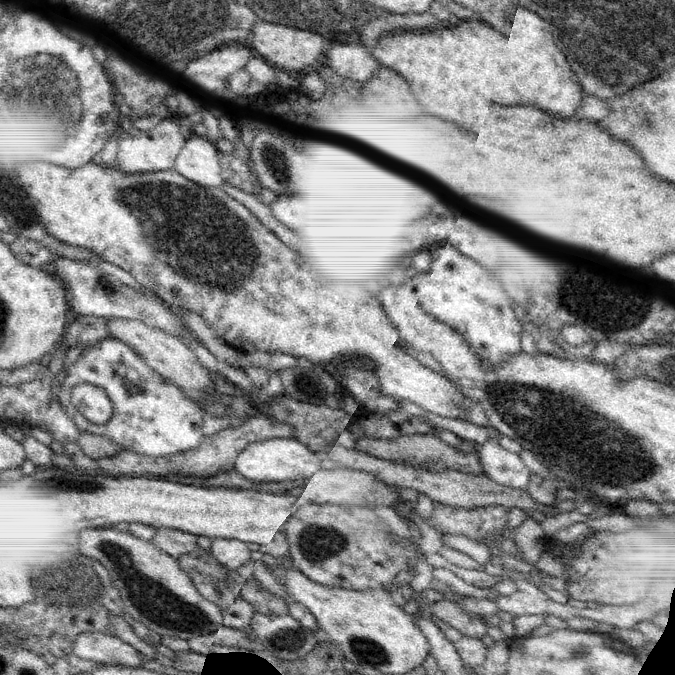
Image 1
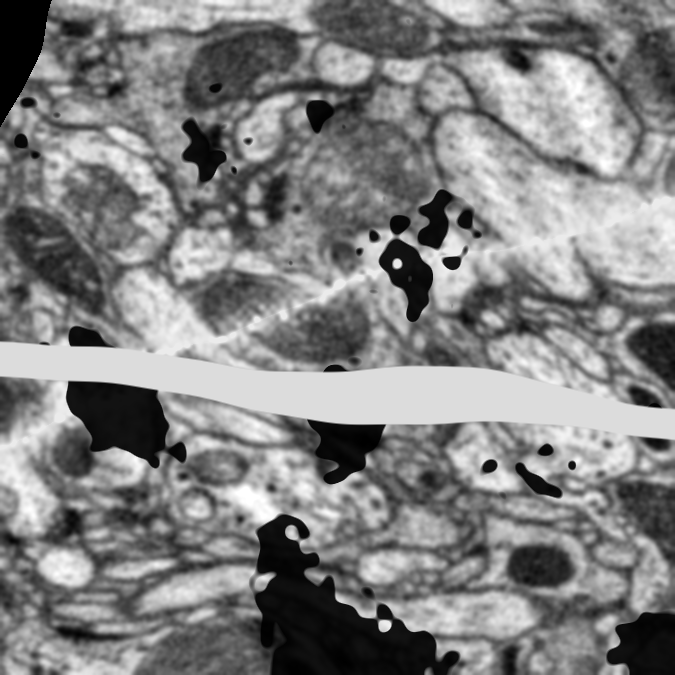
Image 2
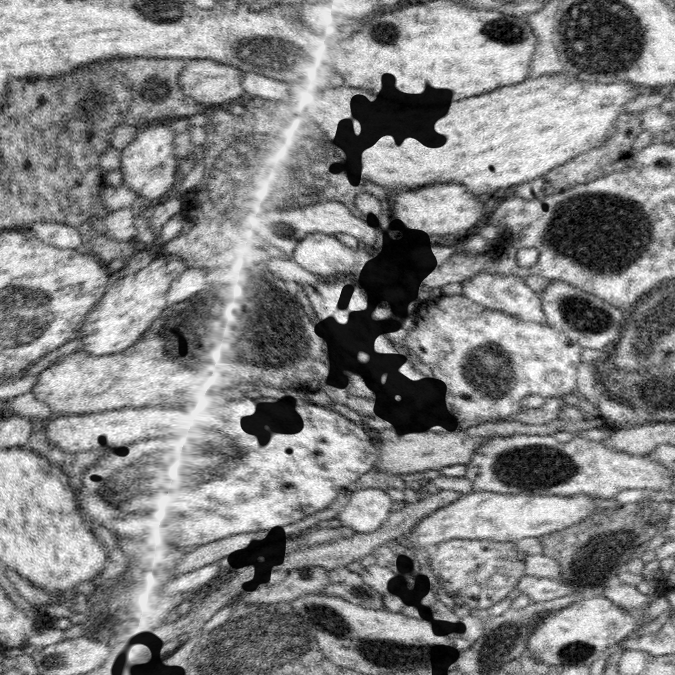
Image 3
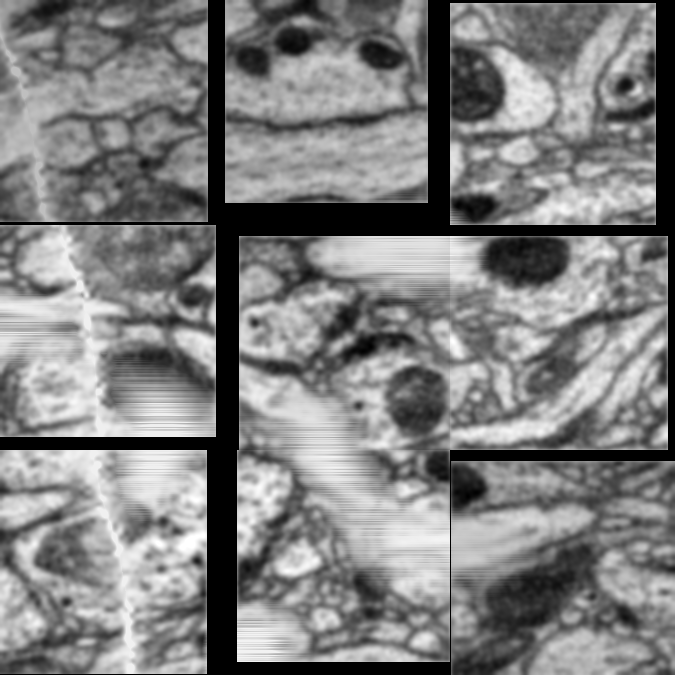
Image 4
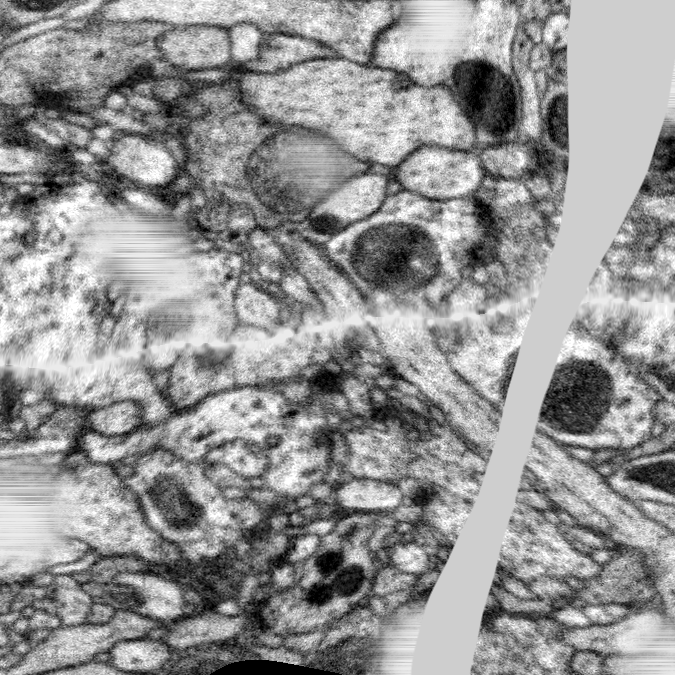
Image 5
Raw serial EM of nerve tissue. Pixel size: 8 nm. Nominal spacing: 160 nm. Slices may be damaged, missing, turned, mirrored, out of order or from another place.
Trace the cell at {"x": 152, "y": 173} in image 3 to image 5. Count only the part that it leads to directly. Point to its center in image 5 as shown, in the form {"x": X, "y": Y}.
{"x": 143, "y": 160}

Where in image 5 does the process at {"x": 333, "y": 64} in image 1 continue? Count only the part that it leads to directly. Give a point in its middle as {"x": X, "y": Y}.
{"x": 247, "y": 39}

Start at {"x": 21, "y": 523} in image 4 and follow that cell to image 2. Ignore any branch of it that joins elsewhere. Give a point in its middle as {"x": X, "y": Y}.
{"x": 207, "y": 415}

